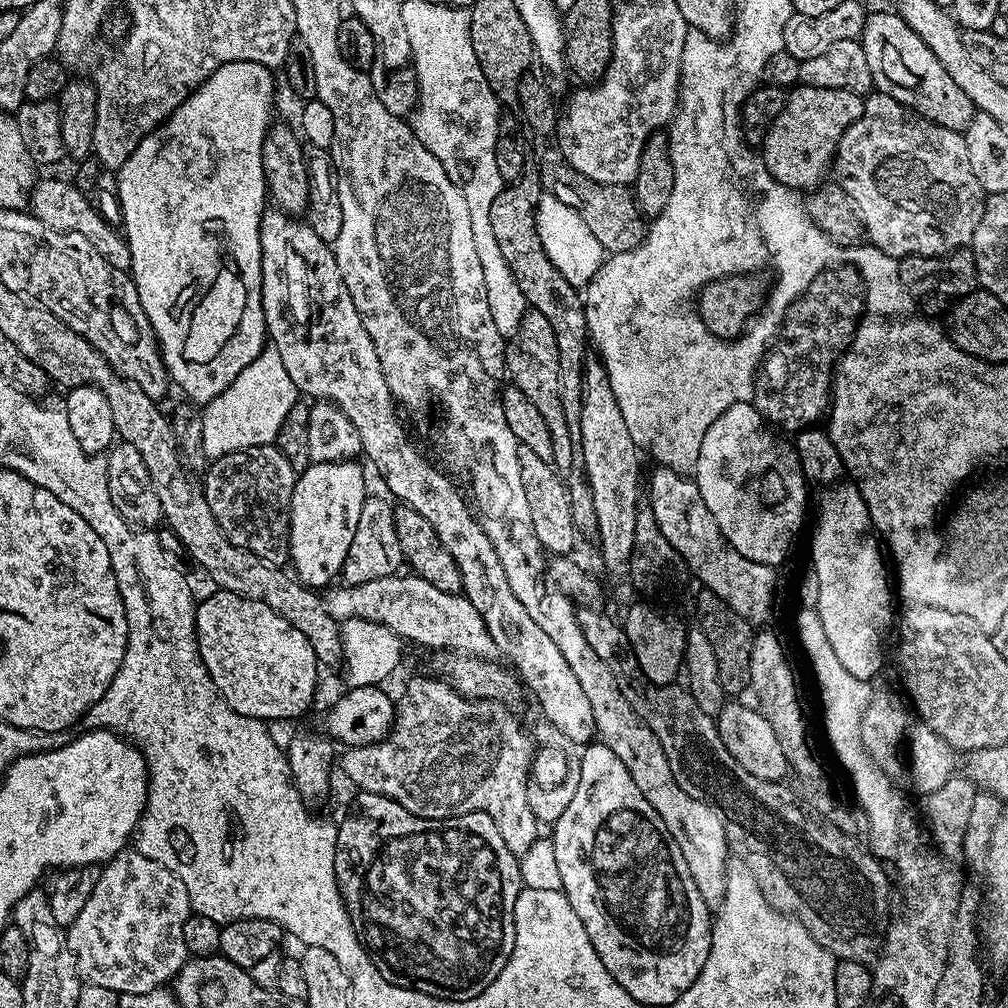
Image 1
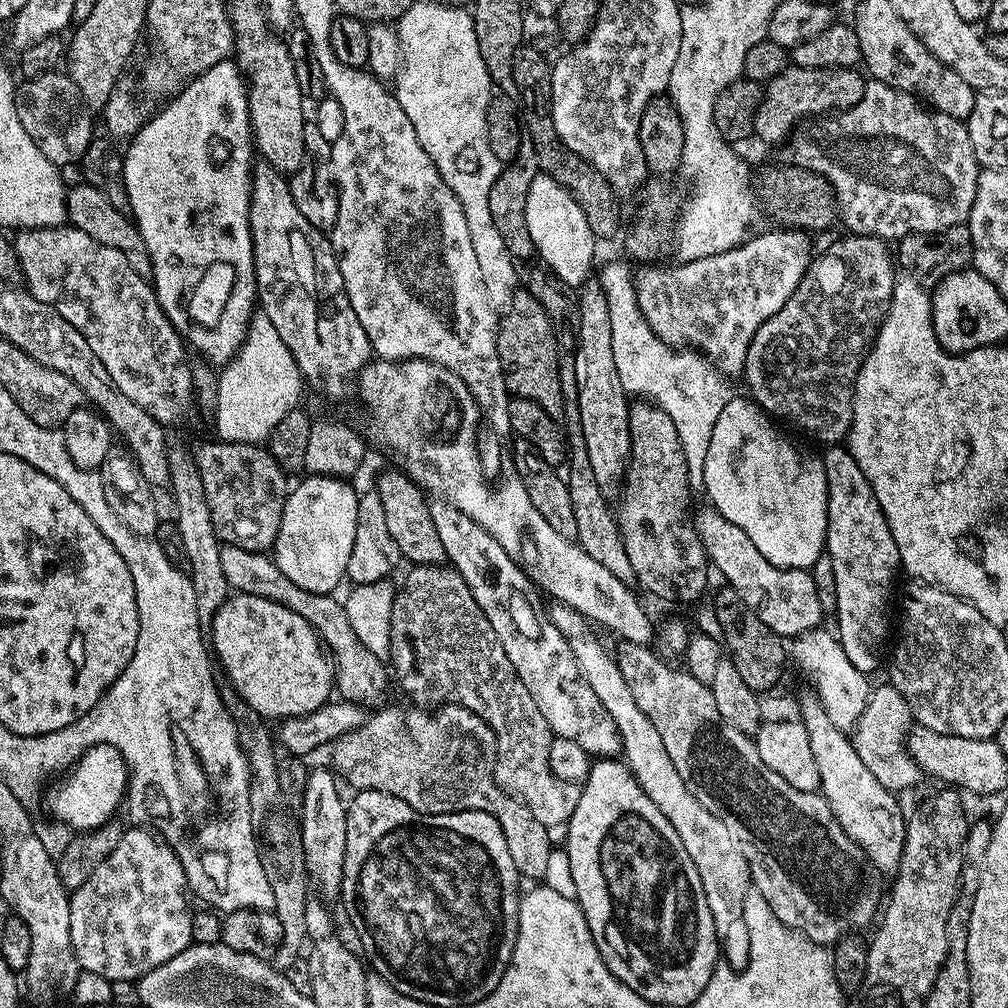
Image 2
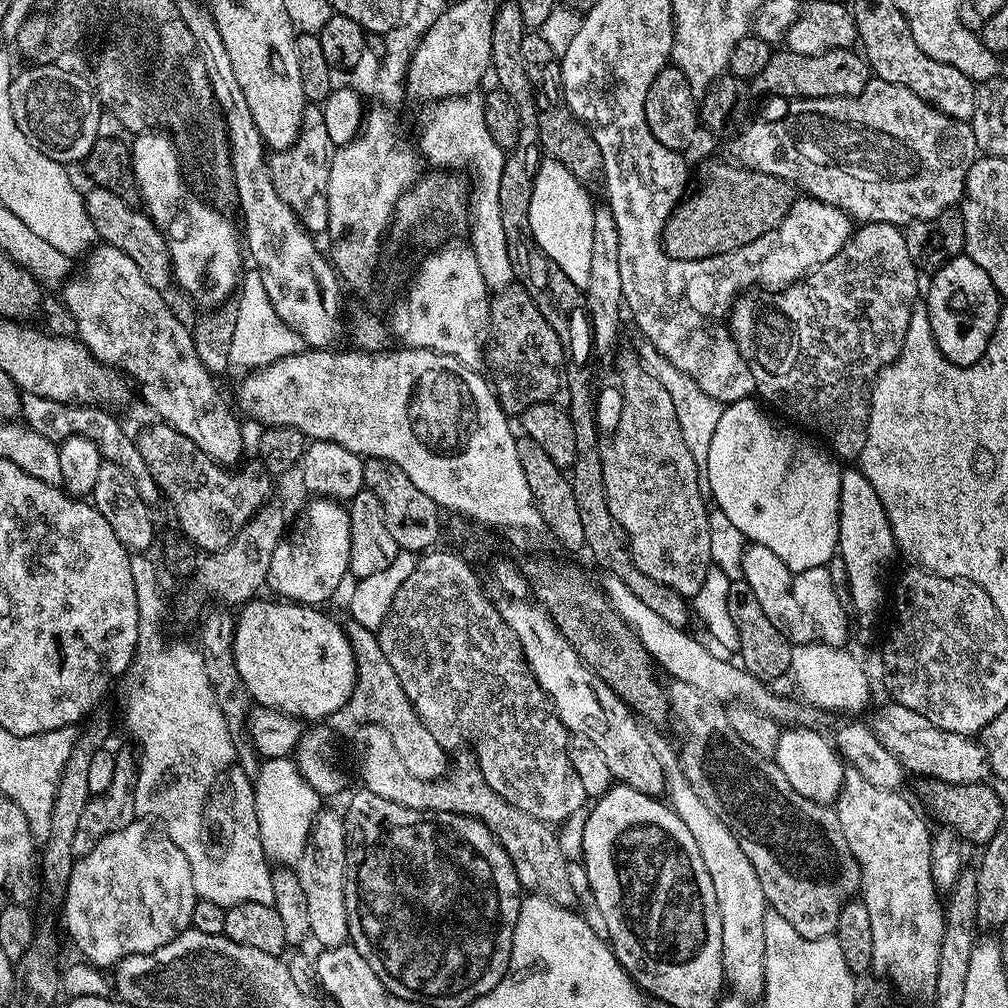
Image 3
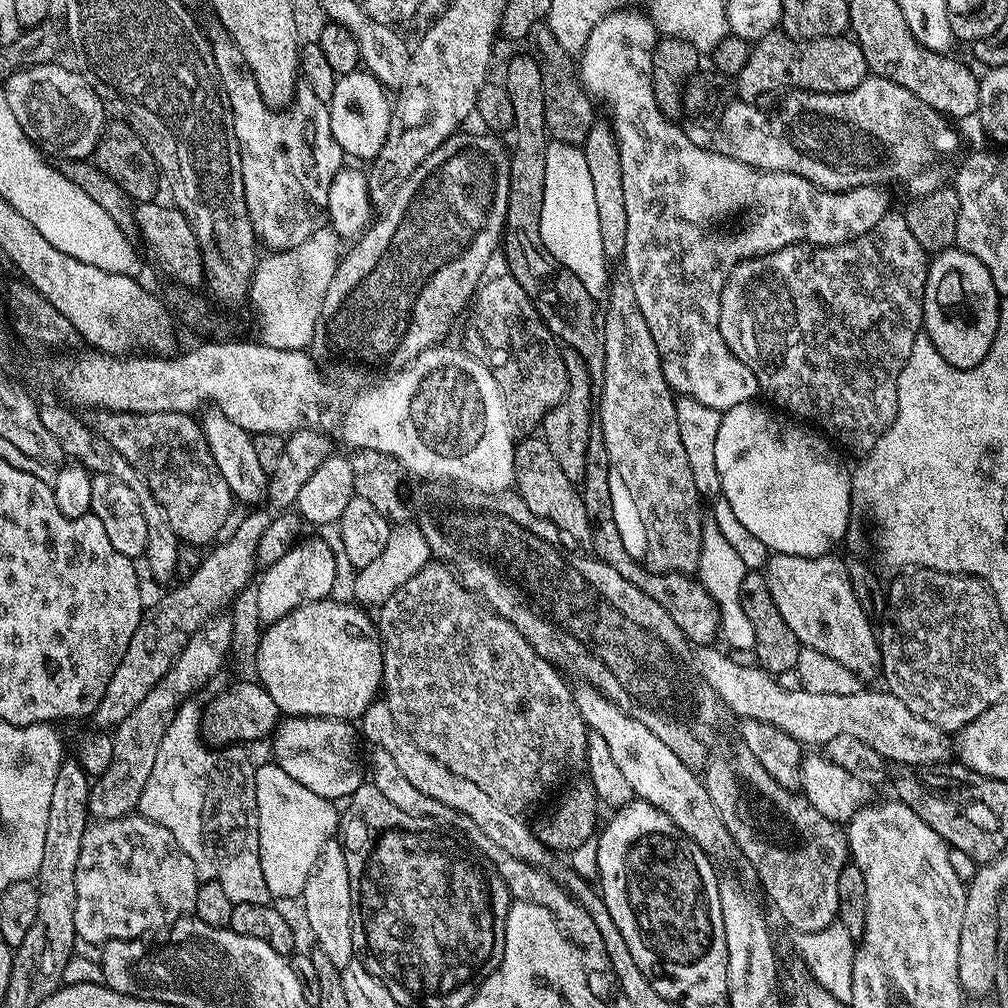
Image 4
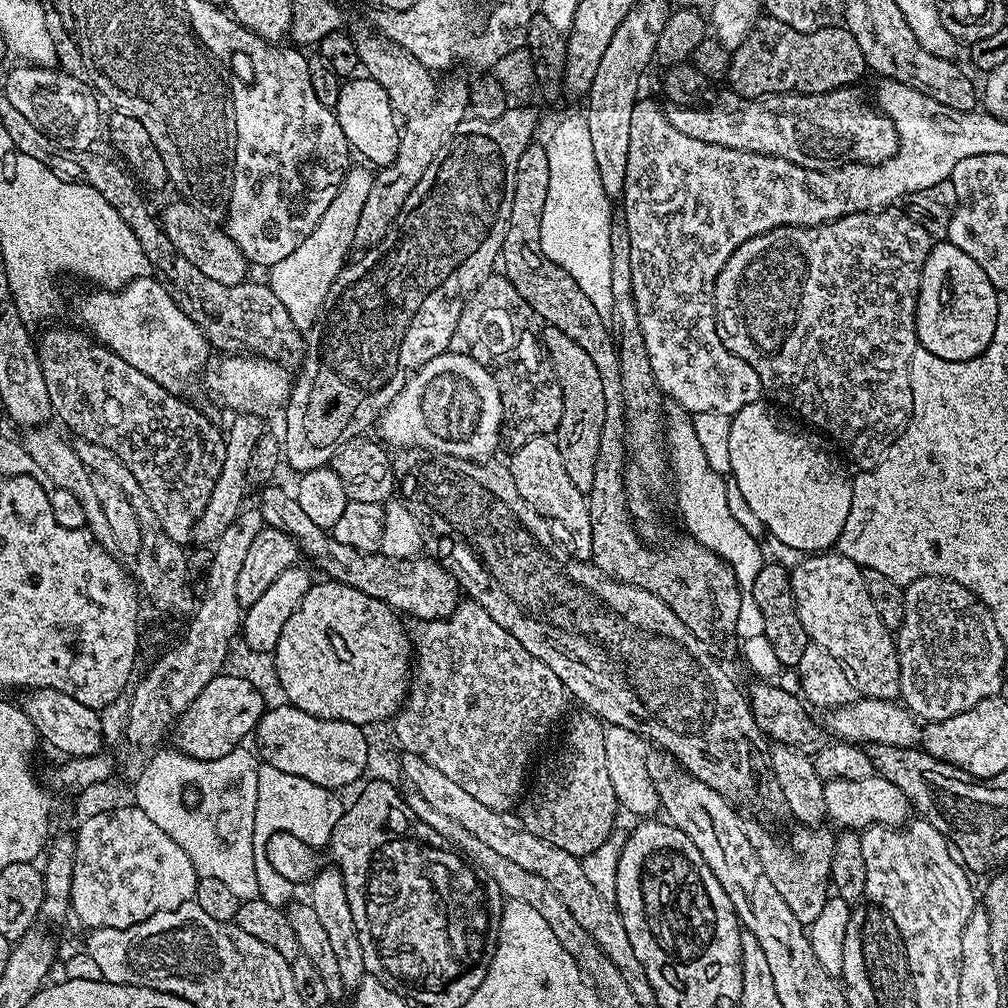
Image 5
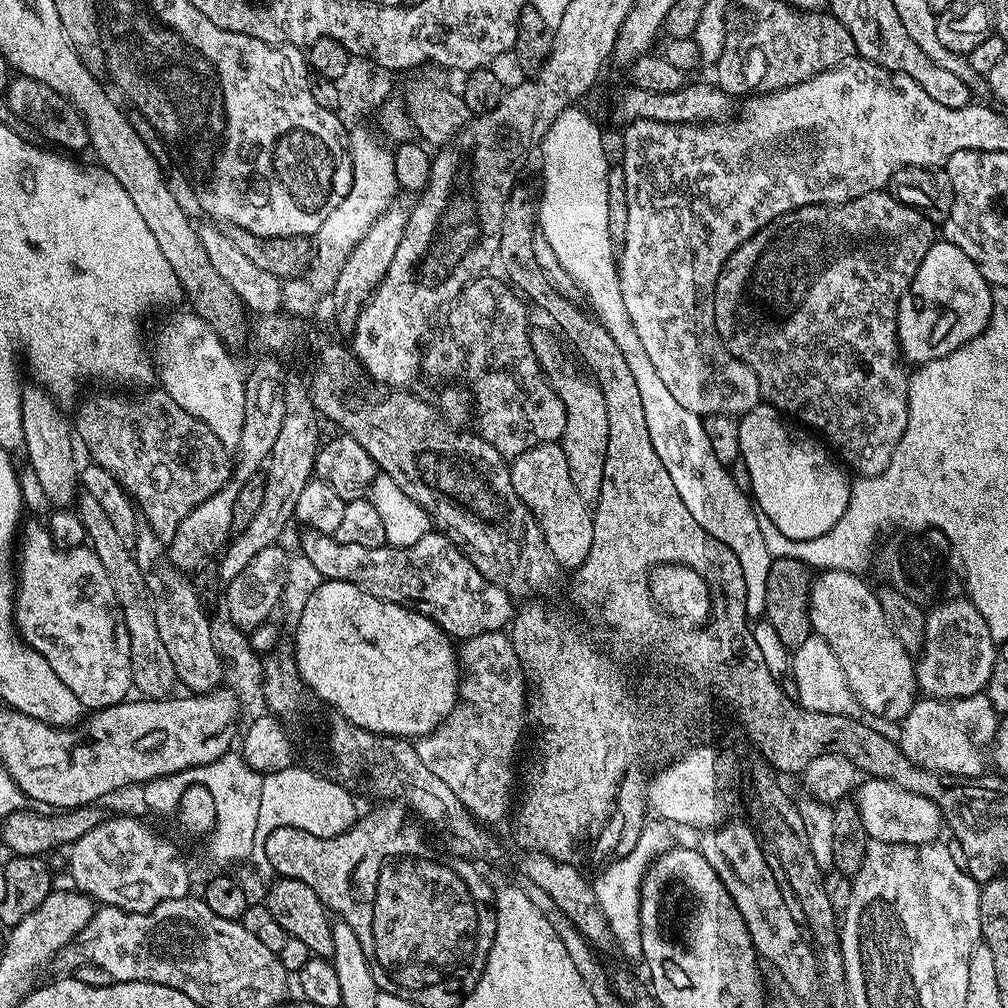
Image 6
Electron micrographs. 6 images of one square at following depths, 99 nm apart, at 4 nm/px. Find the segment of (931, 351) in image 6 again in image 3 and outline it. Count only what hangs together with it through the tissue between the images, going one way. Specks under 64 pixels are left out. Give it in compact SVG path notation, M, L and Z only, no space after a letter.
M961 254L931 273L930 280L932 285L928 288L926 307L938 350L951 364L963 366L978 362L984 356L988 343L992 341L1002 307L1002 297L997 292L994 282L990 282L990 274L986 274L986 270L982 270L982 266L978 266L978 262L974 262L967 254Z

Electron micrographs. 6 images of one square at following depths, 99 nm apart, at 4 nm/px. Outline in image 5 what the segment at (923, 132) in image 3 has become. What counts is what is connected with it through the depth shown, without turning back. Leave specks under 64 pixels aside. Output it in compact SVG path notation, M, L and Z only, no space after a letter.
M847 87L823 94L773 94L765 103L760 98L724 90L713 104L685 106L669 103L666 115L670 126L682 130L686 138L777 156L792 164L807 165L808 148L812 152L828 151L832 156L848 155L852 160L865 160L868 164L884 164L895 152L901 151L896 127L891 118L875 107L867 108L863 98L852 91L856 90Z

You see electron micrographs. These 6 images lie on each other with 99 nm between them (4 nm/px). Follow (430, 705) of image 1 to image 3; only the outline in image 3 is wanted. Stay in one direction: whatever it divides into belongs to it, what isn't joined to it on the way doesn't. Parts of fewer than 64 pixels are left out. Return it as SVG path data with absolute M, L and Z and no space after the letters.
M378 724L359 725L352 740L354 758L358 772L367 791L397 802L400 806L420 811L440 813L457 813L460 816L472 816L482 821L500 841L506 850L510 862L516 871L516 877L525 893L541 896L561 904L564 908L572 908L578 895L570 887L567 874L569 857L564 857L564 848L560 840L551 832L547 823L531 817L523 810L518 810L510 802L506 802L487 785L482 770L475 756L467 754L453 759L451 766L443 776L436 780L415 778L407 770L393 738L389 732Z

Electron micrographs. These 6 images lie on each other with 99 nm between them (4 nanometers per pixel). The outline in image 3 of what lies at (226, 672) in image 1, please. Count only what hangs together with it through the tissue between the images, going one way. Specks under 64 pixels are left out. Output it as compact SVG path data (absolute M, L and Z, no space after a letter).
M253 598L239 609L238 615L235 617L235 632L233 634L234 659L238 664L238 671L242 676L242 680L245 683L246 690L249 692L251 699L261 708L282 710L286 714L301 717L308 722L323 721L320 720L323 716L332 716L339 708L343 709L352 696L352 691L357 681L356 659L354 658L352 647L348 641L347 631L345 631L341 625L339 628L339 626L324 613L324 610L321 610L319 607L295 602L285 602L280 598L271 598L272 600L260 599L261 598Z

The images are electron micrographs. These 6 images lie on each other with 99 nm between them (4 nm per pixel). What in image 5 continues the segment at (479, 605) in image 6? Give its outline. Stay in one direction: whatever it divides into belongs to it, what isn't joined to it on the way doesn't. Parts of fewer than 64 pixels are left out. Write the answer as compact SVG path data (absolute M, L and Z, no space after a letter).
M265 485L259 491L261 492L260 508L258 507L260 520L267 527L282 529L291 534L293 540L297 541L301 553L312 558L327 579L362 590L370 597L386 602L396 609L397 613L406 612L408 617L418 620L446 619L461 603L461 585L444 569L445 565L440 560L436 558L391 560L381 552L362 552L352 546L345 546L325 529L315 525L303 513L302 506L298 505L295 495L274 485Z

